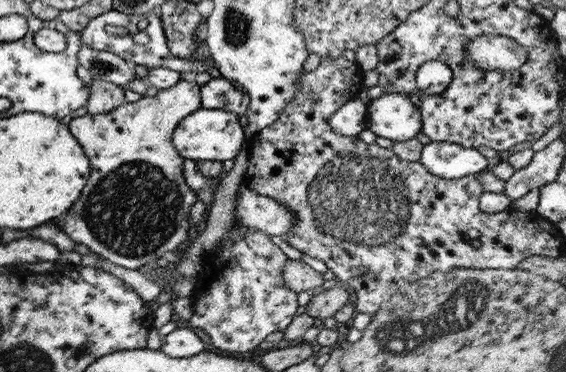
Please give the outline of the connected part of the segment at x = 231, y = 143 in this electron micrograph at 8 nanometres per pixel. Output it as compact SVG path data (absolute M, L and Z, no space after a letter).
M200 107L192 114L182 118L171 134L174 150L188 160L210 160L224 162L233 160L243 145L248 142L243 128L238 123L238 116L226 110Z

